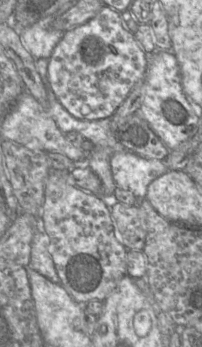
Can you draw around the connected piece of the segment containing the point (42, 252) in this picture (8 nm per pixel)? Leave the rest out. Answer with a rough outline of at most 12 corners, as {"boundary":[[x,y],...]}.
{"boundary":[[41,218],[31,241],[28,266],[60,283]]}

